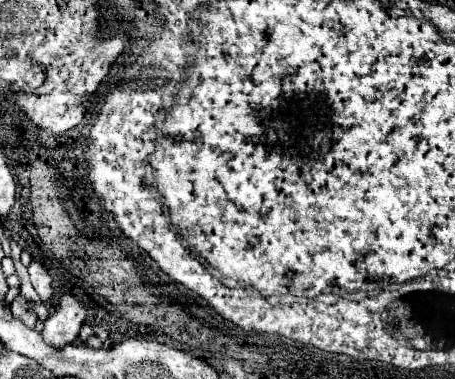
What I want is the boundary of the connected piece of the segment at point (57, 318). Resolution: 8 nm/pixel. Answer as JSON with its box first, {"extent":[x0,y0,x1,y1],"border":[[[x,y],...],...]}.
{"extent":[42,291,88,347],"border":[[[62,291],[56,297],[58,297],[56,311],[50,313],[50,317],[46,319],[42,333],[46,343],[54,347],[62,347],[78,339],[78,333],[86,321],[88,309],[82,305],[82,301],[76,295],[68,291]]]}

